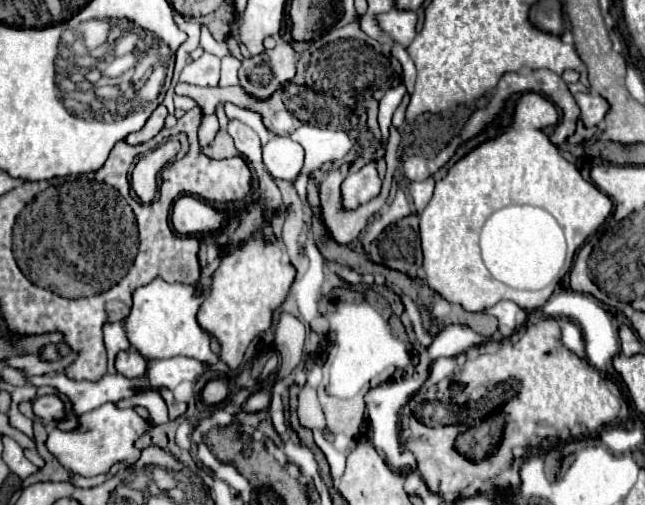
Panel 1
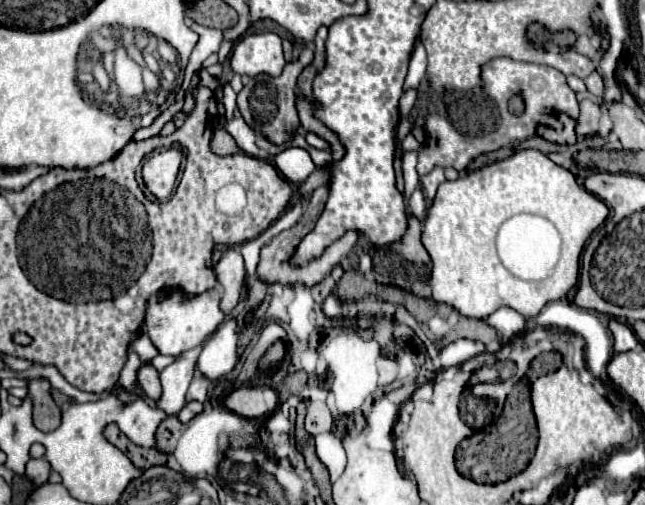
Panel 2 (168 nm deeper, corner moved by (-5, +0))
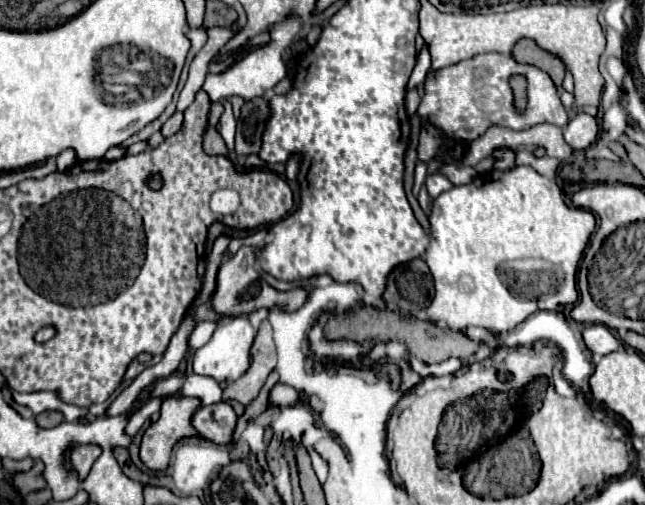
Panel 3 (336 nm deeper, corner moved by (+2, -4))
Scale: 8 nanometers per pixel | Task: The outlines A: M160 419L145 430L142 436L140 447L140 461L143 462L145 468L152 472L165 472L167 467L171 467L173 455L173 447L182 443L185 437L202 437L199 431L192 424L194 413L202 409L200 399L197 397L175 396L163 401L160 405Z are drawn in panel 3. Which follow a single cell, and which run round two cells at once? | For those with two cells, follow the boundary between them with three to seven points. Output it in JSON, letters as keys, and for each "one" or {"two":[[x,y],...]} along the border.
{"A":"one"}

